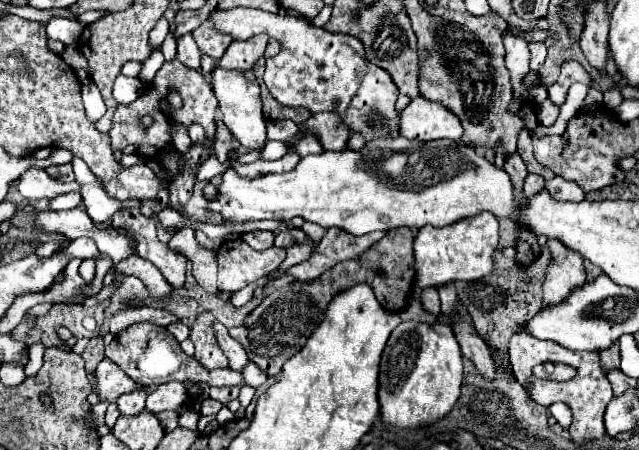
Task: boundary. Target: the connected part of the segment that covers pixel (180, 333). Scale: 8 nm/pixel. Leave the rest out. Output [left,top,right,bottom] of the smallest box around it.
[166,321,190,343]

